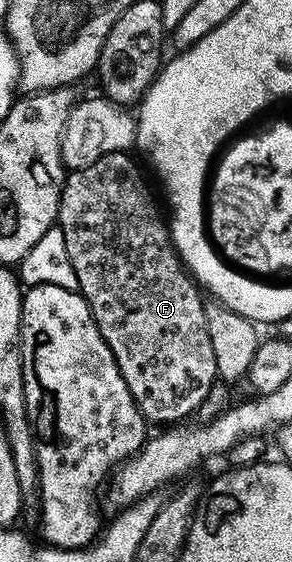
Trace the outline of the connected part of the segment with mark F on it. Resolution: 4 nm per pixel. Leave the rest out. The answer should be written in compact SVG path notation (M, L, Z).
M117 150L100 156L96 164L83 170L71 170L62 183L57 229L64 232L68 260L76 272L77 291L88 304L104 336L104 344L112 348L112 356L132 392L132 400L147 423L178 424L189 414L198 414L210 390L219 381L212 339L208 337L206 302L203 291L182 265L174 243L170 241L167 219L158 211L142 174L129 153Z

